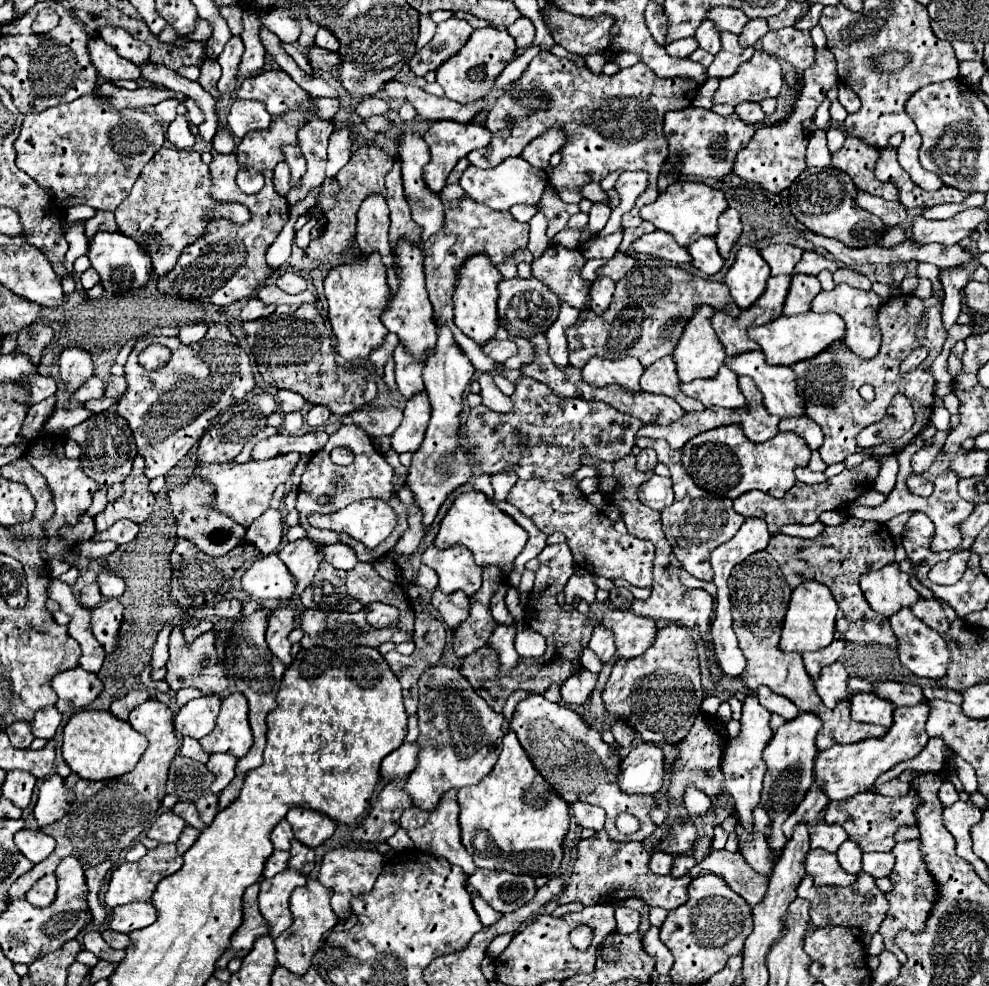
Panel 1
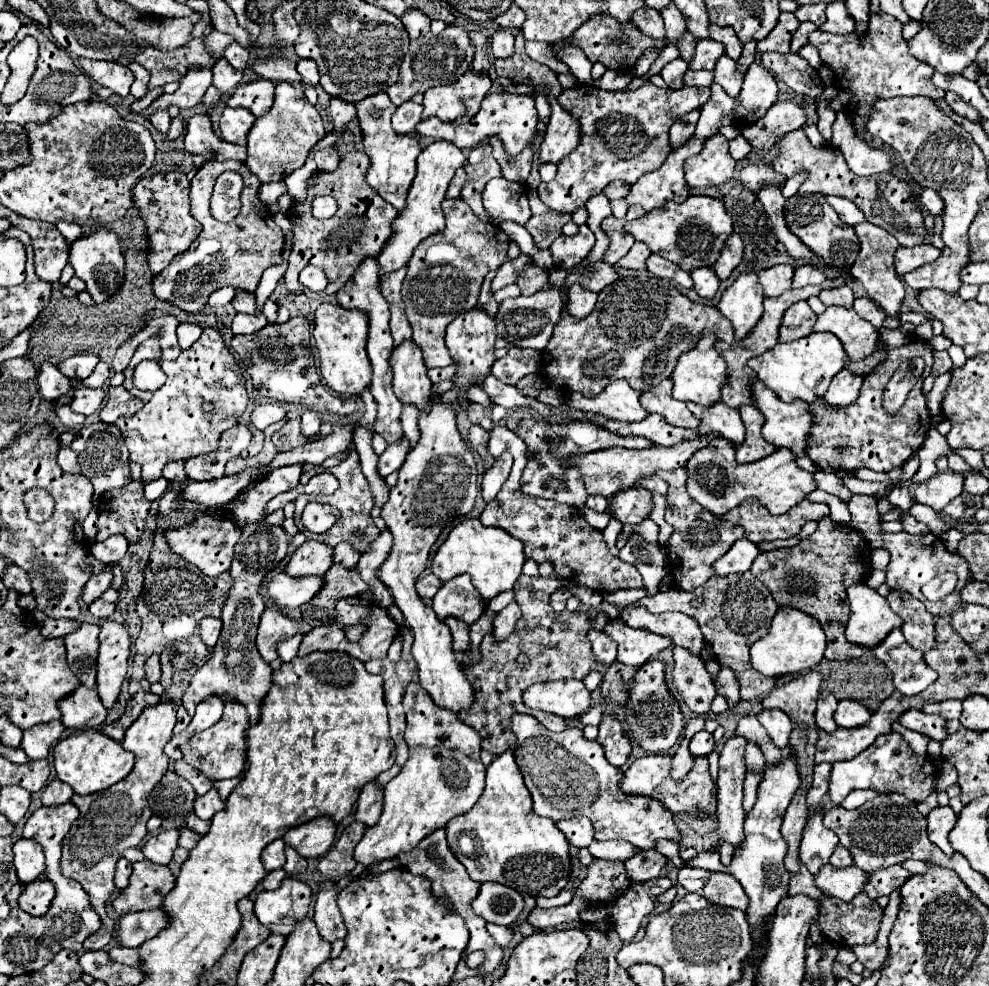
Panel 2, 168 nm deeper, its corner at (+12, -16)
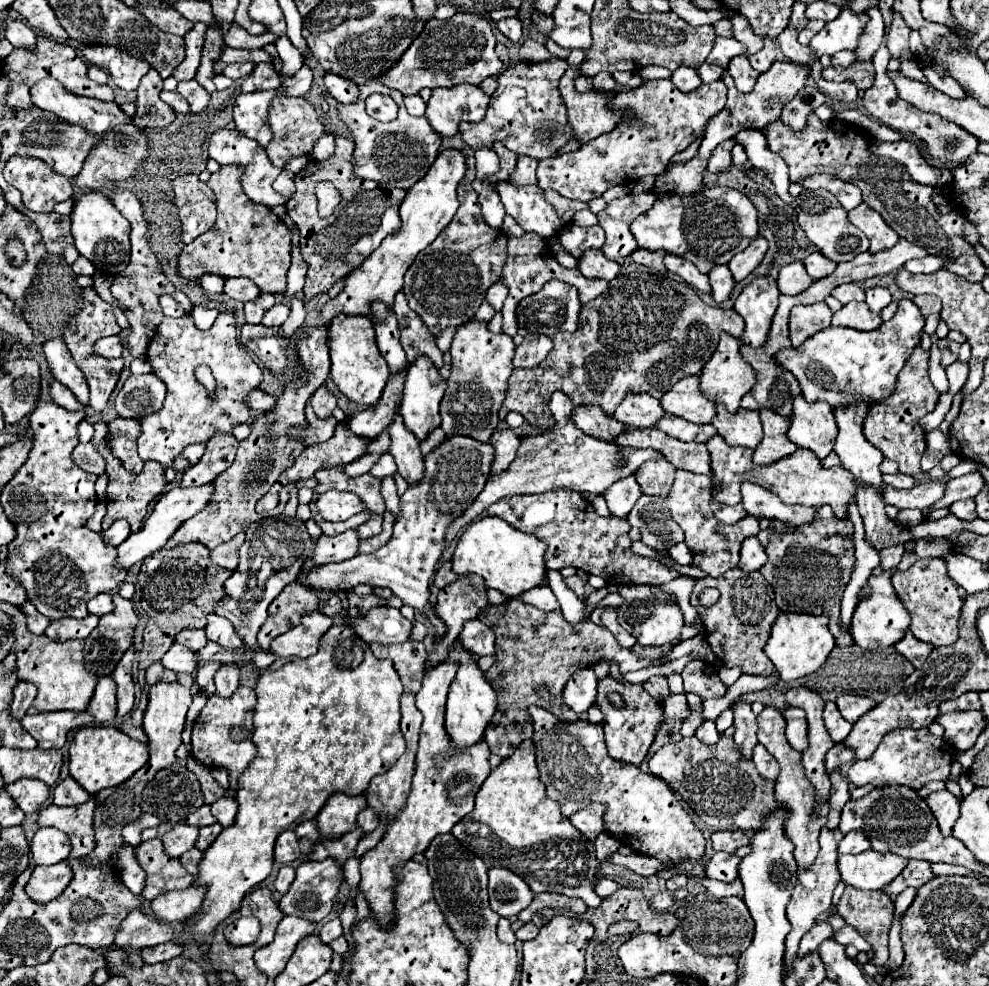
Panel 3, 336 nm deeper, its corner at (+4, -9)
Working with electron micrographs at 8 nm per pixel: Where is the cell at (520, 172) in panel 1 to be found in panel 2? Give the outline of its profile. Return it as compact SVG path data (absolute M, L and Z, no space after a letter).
M494 178L486 184L484 208L496 222L512 220L524 226L532 216L528 206L528 186L506 178Z

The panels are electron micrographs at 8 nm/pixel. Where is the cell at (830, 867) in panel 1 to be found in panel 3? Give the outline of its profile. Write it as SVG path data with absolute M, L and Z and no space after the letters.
M864 851L858 855L840 855L838 871L846 885L856 889L884 889L906 865L906 859L892 857L888 853Z

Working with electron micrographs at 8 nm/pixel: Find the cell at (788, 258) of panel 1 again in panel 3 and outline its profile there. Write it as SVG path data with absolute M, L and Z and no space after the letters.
M794 261L784 265L784 269L780 269L778 273L778 289L784 295L796 295L802 293L804 289L808 289L812 283L812 277L808 277L804 263L802 261Z

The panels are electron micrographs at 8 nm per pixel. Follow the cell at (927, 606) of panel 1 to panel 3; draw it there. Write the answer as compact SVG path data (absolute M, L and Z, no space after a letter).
M921 558L906 571L896 571L892 575L892 585L896 589L896 595L902 599L904 607L912 615L910 631L916 639L932 643L934 647L952 645L958 639L958 615L962 597L958 593L958 587L948 577L946 563L942 558Z

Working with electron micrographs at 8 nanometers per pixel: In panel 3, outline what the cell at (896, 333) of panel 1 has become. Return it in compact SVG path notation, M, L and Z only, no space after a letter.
M920 345L914 349L914 353L906 359L898 379L896 389L880 403L872 405L868 409L868 415L864 419L864 437L882 451L884 459L896 461L898 471L912 475L916 481L928 479L928 475L920 473L920 459L926 451L926 431L920 425L920 419L934 411L940 393L934 389L934 385L928 379L928 365L930 363L930 351L924 351Z

